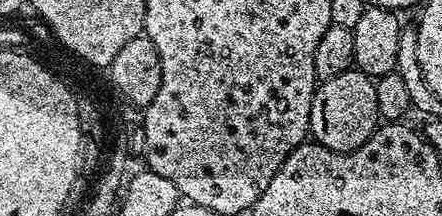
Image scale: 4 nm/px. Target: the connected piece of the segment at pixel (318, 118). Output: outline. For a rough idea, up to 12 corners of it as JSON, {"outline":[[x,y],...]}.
{"outline":[[354,68],[319,82],[310,137],[361,148],[381,119],[375,82]]}

